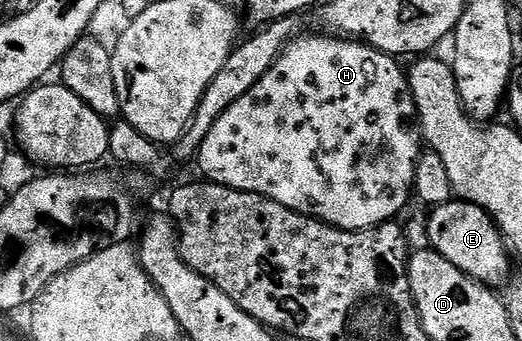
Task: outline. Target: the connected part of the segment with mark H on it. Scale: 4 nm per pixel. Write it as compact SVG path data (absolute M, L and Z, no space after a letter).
M302 34L294 38L290 44L281 52L281 57L271 66L271 70L267 70L267 74L263 74L263 78L259 78L259 82L255 82L255 86L251 86L251 90L247 94L243 94L243 98L239 98L239 102L235 102L227 110L227 114L223 114L223 118L219 118L219 122L215 122L215 126L211 126L211 134L207 134L207 138L201 144L201 151L197 153L196 163L201 163L201 172L206 181L214 184L222 184L228 188L234 188L240 192L254 192L260 196L271 198L275 202L279 202L283 206L287 206L291 210L295 210L299 214L309 216L312 220L322 220L325 224L332 224L335 228L342 228L345 232L362 232L368 228L378 228L381 224L387 224L398 219L397 215L405 208L405 203L411 200L413 191L413 179L415 178L415 166L423 151L423 141L421 139L421 125L417 123L417 107L415 106L415 98L411 94L411 86L409 85L409 77L406 69L400 68L398 61L394 57L389 56L385 52L375 50L370 44L363 44L359 40L347 40L336 36L326 36L324 34L316 34L317 36L308 36Z

